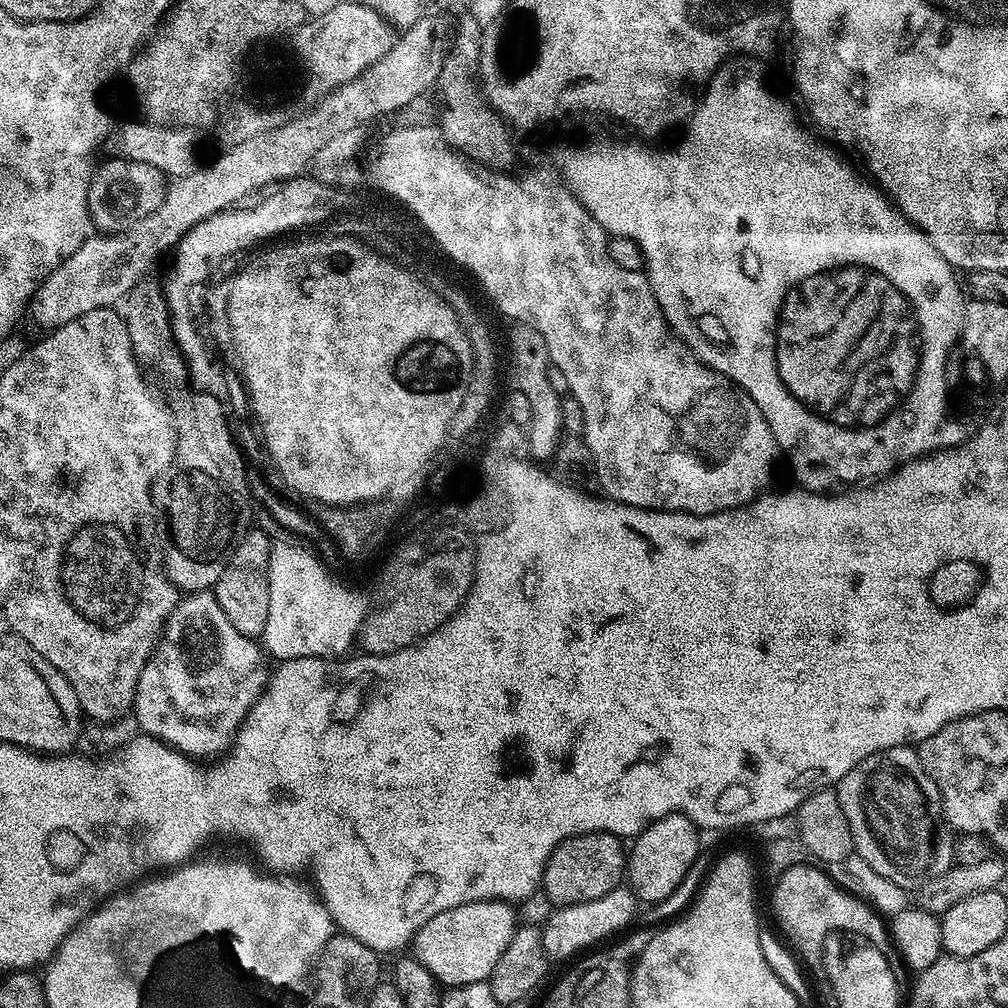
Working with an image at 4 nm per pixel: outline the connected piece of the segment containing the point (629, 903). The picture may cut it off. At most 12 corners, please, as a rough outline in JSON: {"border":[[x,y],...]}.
{"border":[[624,886],[557,907],[542,930],[553,961],[579,957],[629,927]]}

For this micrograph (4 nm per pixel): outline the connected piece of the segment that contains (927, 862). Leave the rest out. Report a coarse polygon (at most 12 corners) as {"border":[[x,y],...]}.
{"border":[[915,747],[870,754],[835,793],[855,855],[916,890],[953,867]]}

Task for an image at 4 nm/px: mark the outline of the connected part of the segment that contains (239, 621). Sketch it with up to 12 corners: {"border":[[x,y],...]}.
{"border":[[249,530],[214,586],[243,636],[263,637],[273,541]]}

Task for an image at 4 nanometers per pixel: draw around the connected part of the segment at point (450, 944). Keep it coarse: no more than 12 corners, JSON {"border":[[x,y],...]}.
{"border":[[511,903],[434,914],[411,955],[448,988],[483,984],[516,933]]}

